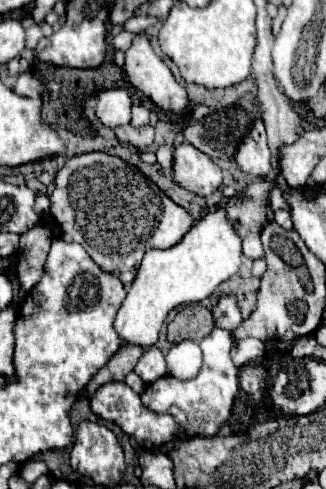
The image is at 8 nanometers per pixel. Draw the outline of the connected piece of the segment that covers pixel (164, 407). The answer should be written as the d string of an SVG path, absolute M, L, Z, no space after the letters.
M215 328L203 342L203 364L199 374L193 380L179 380L175 376L161 376L159 380L145 384L141 392L143 404L157 414L171 414L177 420L177 408L183 410L183 434L181 436L217 436L219 428L231 414L233 398L239 390L237 386L237 366L231 362L229 350L233 346L233 338L227 330Z

